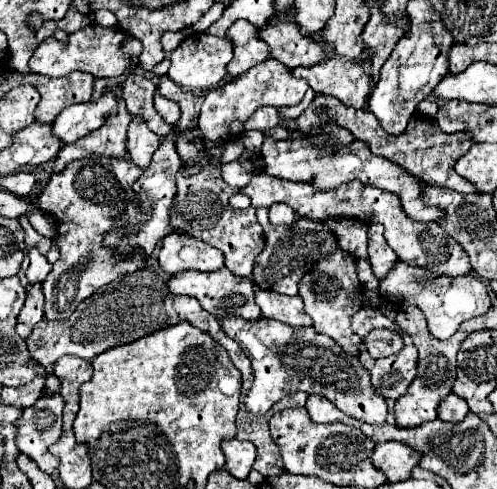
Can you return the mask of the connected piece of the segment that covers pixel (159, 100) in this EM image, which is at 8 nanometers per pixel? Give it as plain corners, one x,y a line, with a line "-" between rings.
155,95
155,109
159,111
159,115
169,123
169,125
175,125
179,121
179,105
171,99
165,99
163,95

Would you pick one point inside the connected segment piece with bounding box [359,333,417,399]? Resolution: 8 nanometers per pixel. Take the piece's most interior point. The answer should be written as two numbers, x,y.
392,376

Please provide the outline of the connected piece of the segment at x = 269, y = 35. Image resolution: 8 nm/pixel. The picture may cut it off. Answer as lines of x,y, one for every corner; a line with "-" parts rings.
291,21
269,23
267,29
259,29
257,37
269,45
273,59
281,61
287,67
311,67
323,59
321,43
315,43
309,37
301,37
299,29

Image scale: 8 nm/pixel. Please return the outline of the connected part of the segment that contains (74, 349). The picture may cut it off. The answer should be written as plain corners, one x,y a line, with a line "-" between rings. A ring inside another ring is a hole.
141,269
137,273
117,277
115,281
103,285
103,289
95,291
87,301
83,301
67,321
51,323
51,321
43,319
41,323
37,323
33,327
33,331
25,343
29,343
27,345
29,357
37,365
49,367
63,355
77,355
77,357
91,361
93,357
97,357
99,353
103,353
111,347
137,341
149,333
177,325
181,321
187,321
193,327
197,327
199,331
209,333
215,339
215,343
219,343
221,347
227,349
231,361
241,371
241,377
243,377
241,393
245,397
253,385
253,369
251,369
251,363
247,361
247,355
239,349
239,345
235,345
235,341
231,341
221,331
219,321
215,317
211,317
211,313
201,309
199,301
195,301
193,297
173,295
167,289
167,283
155,271
149,271
149,269

